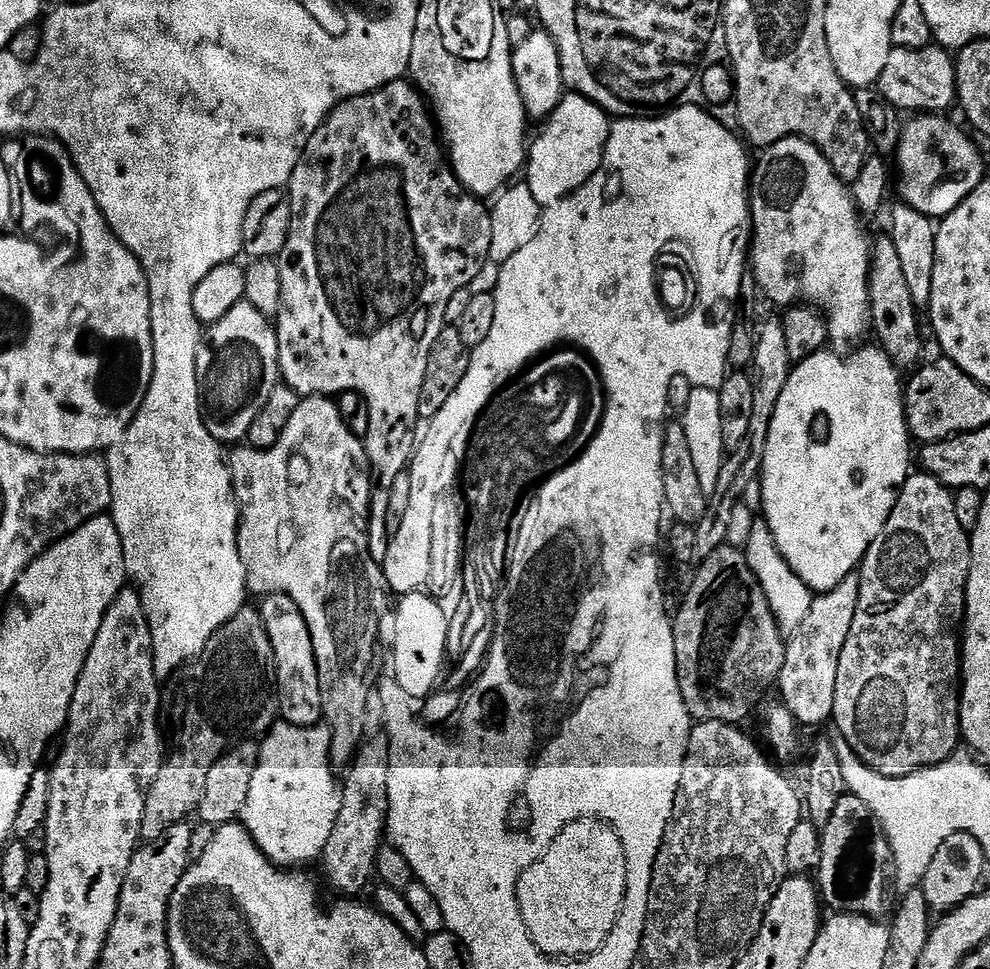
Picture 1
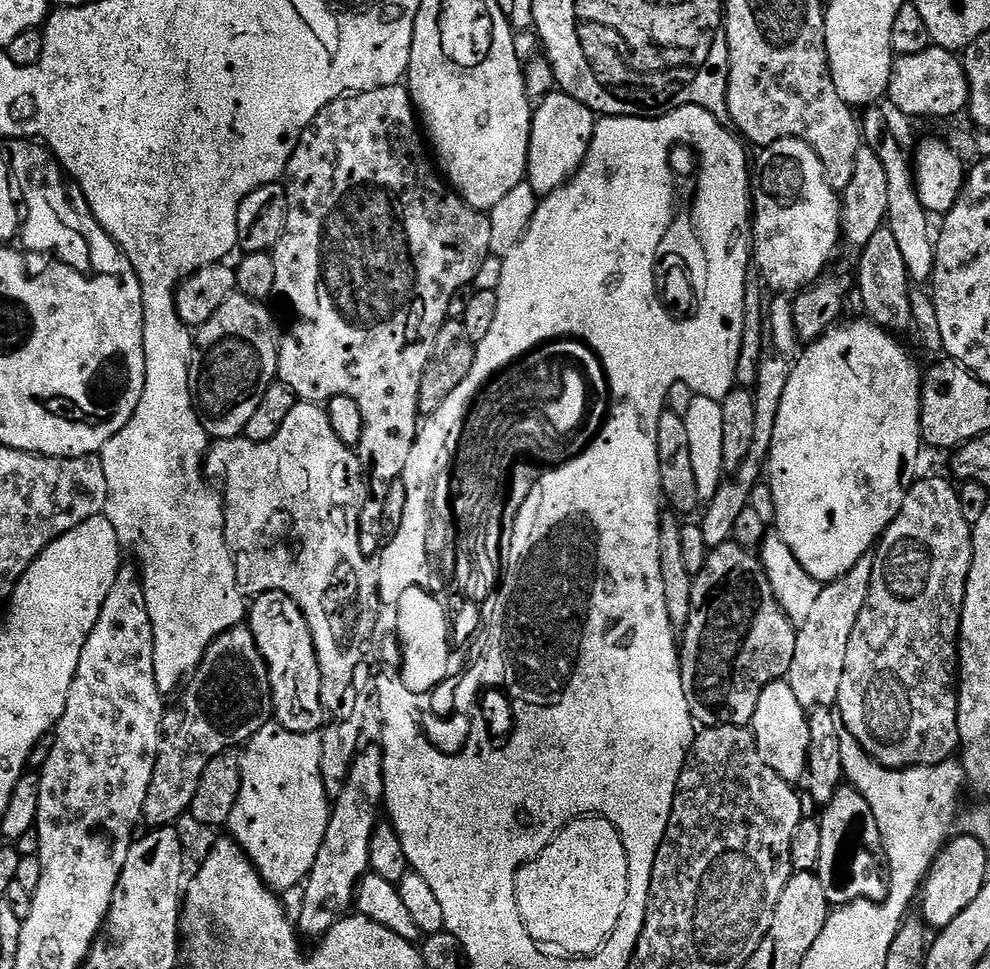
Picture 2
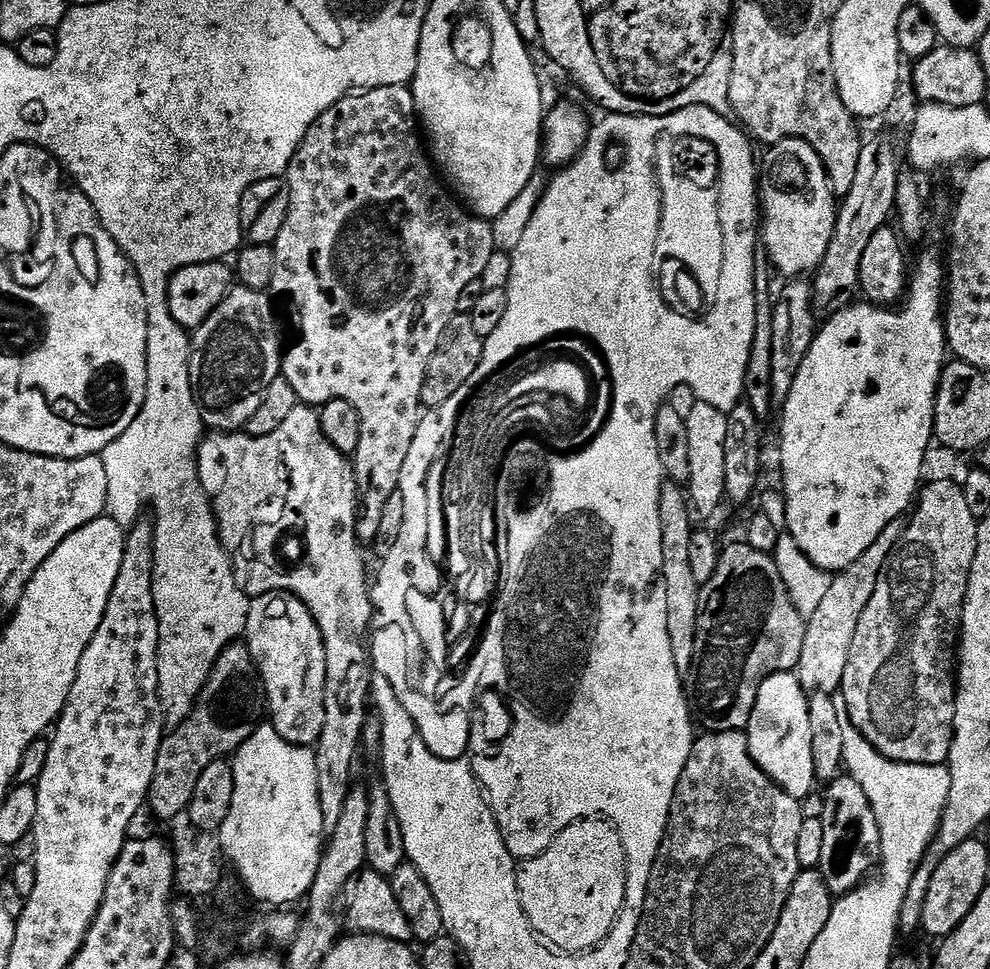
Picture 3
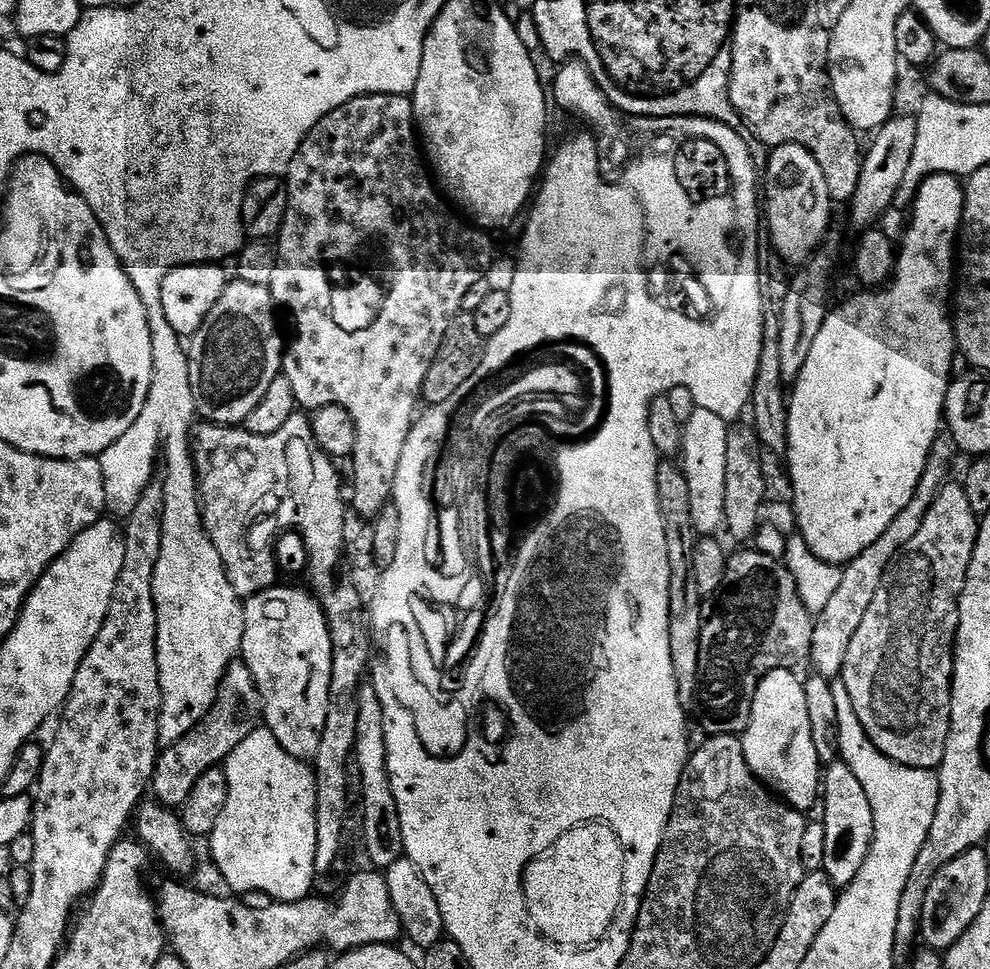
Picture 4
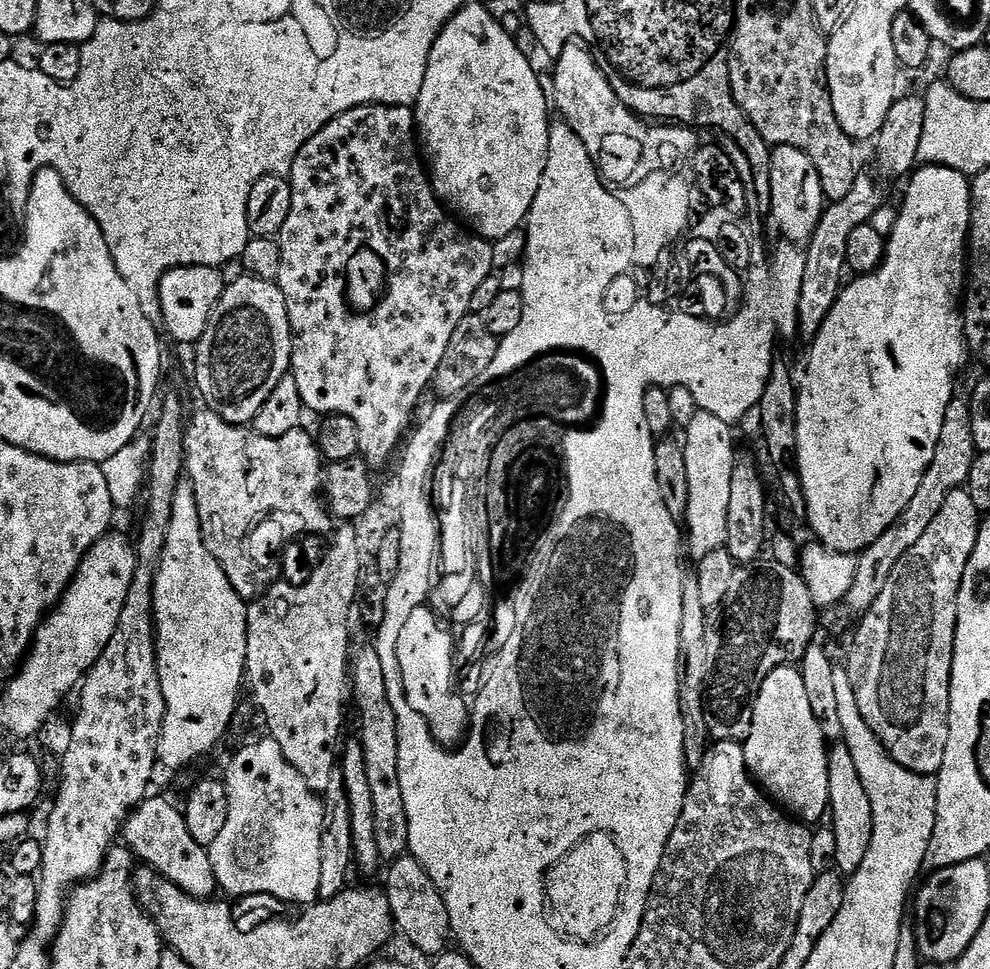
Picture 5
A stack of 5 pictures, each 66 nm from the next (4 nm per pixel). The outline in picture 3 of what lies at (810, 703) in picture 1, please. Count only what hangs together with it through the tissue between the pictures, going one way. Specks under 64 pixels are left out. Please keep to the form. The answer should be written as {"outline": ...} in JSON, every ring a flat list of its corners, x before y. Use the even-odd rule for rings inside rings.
{"outline":[[900,520,890,522,890,526,886,526,886,530,882,530,882,534,874,538,874,542,870,542,870,547,862,553,862,558,858,558,848,568,843,568,841,572,832,576,832,585,830,590,826,590,826,598,822,598,822,602,818,602,818,610,814,610,807,617,802,654,799,664,794,669,800,677,800,685,804,687,805,693,832,694,839,689,846,670,854,630,858,626,862,610,874,594,880,571,892,555,901,531]]}

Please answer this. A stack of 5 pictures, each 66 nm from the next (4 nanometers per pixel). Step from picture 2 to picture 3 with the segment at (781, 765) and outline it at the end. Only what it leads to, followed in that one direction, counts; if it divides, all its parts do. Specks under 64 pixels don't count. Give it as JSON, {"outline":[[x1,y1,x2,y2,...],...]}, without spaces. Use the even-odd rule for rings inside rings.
{"outline":[[795,671,775,672,761,682,746,729,748,753,752,755,752,761,777,787,797,802,804,802,811,794,812,787,818,784,813,766,808,702,809,697]]}

